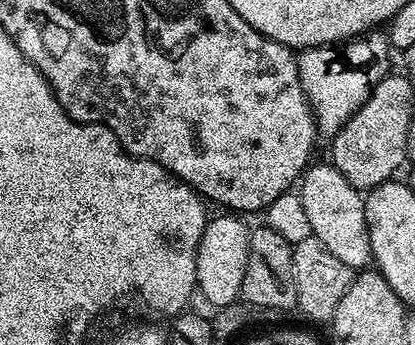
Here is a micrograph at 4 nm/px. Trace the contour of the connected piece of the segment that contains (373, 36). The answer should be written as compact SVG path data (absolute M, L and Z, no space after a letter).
M379 28L342 44L308 46L298 51L301 88L317 119L320 135L334 136L363 107L376 84L392 69L391 54L391 39Z

